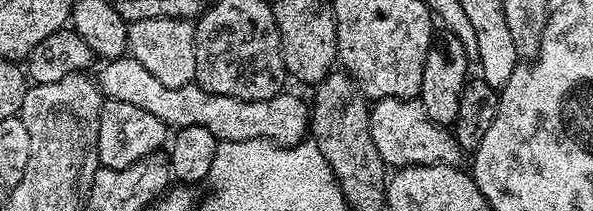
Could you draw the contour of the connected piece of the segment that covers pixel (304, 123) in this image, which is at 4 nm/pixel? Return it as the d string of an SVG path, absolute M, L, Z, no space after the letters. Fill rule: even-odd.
M125 54L116 60L107 61L105 68L98 75L100 91L109 100L130 102L130 106L138 106L154 114L169 129L175 130L186 126L206 126L217 141L246 142L247 140L272 140L275 144L291 146L299 144L310 132L310 108L296 96L291 96L288 90L274 98L266 98L258 102L226 98L226 94L210 94L202 90L200 85L193 82L188 85L166 86L158 82L138 62L135 56Z

